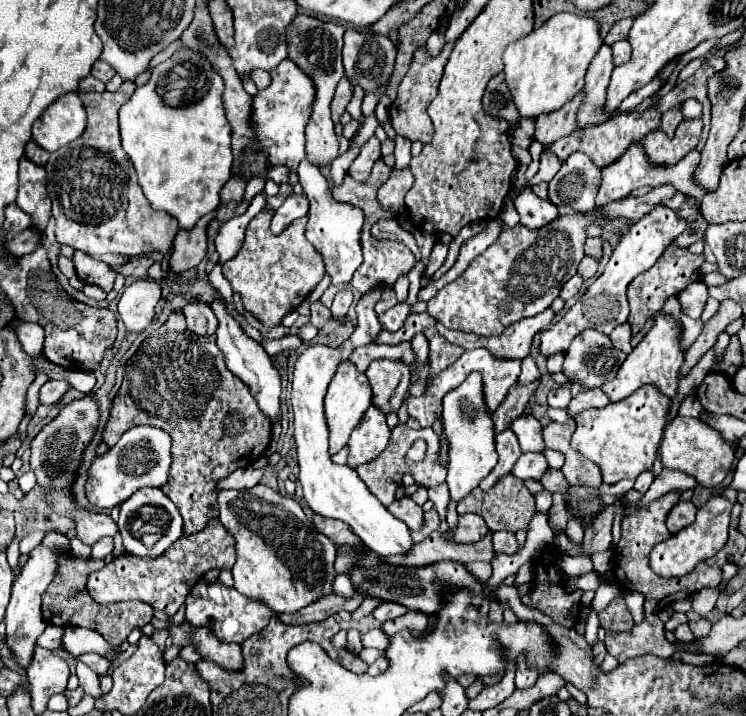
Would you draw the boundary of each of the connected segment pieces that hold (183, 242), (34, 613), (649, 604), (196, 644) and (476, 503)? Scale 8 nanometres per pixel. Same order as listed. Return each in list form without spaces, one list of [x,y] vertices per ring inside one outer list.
[[[218,211],[204,215],[204,219],[200,219],[200,223],[196,223],[196,227],[192,227],[190,231],[178,231],[170,259],[170,267],[176,273],[198,267],[198,263],[208,255],[208,225],[216,217],[216,213]]]
[[[48,529],[48,531],[44,531],[44,539],[30,551],[28,561],[22,567],[20,575],[16,575],[16,579],[14,579],[12,597],[10,597],[10,603],[8,603],[8,609],[6,609],[4,623],[6,623],[8,645],[14,651],[20,667],[26,667],[30,663],[36,639],[46,629],[46,621],[44,621],[42,611],[40,611],[40,597],[48,589],[48,585],[54,581],[54,577],[58,573],[60,557],[66,555],[66,553],[70,553],[70,539],[58,529]]]
[[[670,491],[670,493],[662,495],[660,499],[652,501],[650,505],[646,505],[638,515],[628,517],[622,523],[622,539],[620,539],[618,551],[616,551],[614,575],[616,575],[616,581],[620,583],[620,587],[626,587],[624,591],[642,591],[646,595],[644,609],[666,609],[668,605],[690,597],[694,591],[700,591],[702,587],[716,587],[722,581],[722,571],[705,562],[699,563],[693,571],[682,577],[668,577],[668,579],[656,575],[650,569],[650,551],[654,549],[654,545],[658,545],[670,537],[670,531],[666,529],[666,517],[668,517],[670,509],[678,503],[680,495],[682,495],[682,491]]]
[[[188,621],[180,625],[180,629],[186,633],[190,639],[192,647],[198,651],[198,655],[204,661],[214,661],[222,669],[230,673],[238,673],[244,667],[244,657],[242,657],[242,647],[236,643],[224,643],[212,635],[208,627],[194,627]]]
[[[504,475],[496,481],[496,485],[490,489],[490,491],[482,491],[480,487],[476,487],[474,491],[470,491],[460,503],[458,503],[458,513],[464,515],[464,513],[478,513],[482,519],[486,519],[486,525],[490,531],[520,531],[524,529],[528,533],[530,529],[530,521],[536,513],[534,509],[534,495],[526,489],[524,481],[516,479],[514,475]]]

